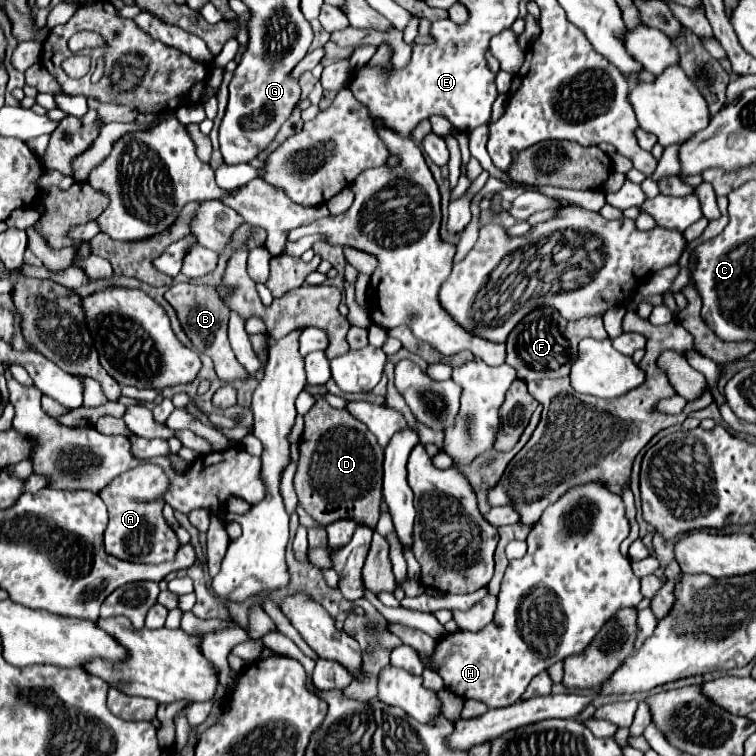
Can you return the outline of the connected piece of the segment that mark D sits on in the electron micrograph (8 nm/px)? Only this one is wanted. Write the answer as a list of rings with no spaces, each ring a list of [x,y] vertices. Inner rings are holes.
[[[318,398],[304,416],[304,432],[298,448],[300,460],[294,488],[304,510],[322,526],[338,518],[350,518],[356,524],[366,522],[374,530],[380,516],[384,462],[384,448],[374,434],[346,410],[332,408],[326,400]]]

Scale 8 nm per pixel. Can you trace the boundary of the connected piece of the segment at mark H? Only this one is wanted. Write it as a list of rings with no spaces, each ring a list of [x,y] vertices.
[[[596,482],[570,488],[556,504],[546,508],[540,522],[530,530],[526,556],[512,560],[507,567],[494,620],[476,634],[446,634],[438,642],[428,668],[436,670],[442,676],[446,690],[456,696],[478,698],[486,702],[488,708],[502,708],[518,702],[536,674],[570,654],[580,654],[604,622],[616,614],[616,610],[624,606],[638,606],[642,600],[640,578],[634,576],[630,560],[620,554],[620,544],[628,532],[630,524],[620,496]]]

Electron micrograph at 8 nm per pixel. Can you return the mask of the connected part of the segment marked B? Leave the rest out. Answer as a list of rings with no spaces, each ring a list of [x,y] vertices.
[[[174,284],[166,290],[164,298],[172,304],[172,308],[178,314],[180,326],[186,332],[186,336],[190,338],[190,342],[194,344],[194,348],[198,352],[206,352],[216,368],[218,378],[222,378],[224,382],[228,382],[230,378],[248,378],[248,372],[244,370],[244,366],[236,360],[230,342],[228,342],[228,318],[230,318],[230,308],[224,304],[224,300],[218,296],[218,292],[212,286],[194,286],[194,284]]]

